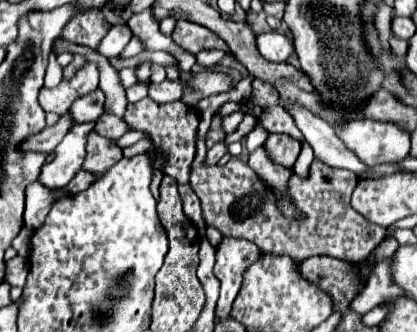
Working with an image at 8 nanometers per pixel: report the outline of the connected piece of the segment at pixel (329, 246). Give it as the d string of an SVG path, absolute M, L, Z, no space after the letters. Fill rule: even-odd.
M251 75L241 79L235 88L227 93L210 95L196 105L198 113L198 135L196 135L196 157L192 163L190 185L194 193L202 201L202 211L206 225L220 229L226 237L240 237L248 239L258 245L260 251L270 251L274 255L290 255L294 259L306 259L312 255L330 255L348 263L364 261L372 249L384 239L386 229L370 223L350 205L350 195L358 183L358 175L352 171L334 169L320 159L314 159L308 171L308 177L302 179L292 173L288 181L288 197L292 205L300 211L298 219L288 219L280 213L276 201L276 193L266 187L266 183L240 159L232 157L224 167L220 165L206 165L206 133L210 129L212 115L222 107L226 101L243 102L249 99L252 91ZM328 189L332 193L330 199L322 197L322 191Z

